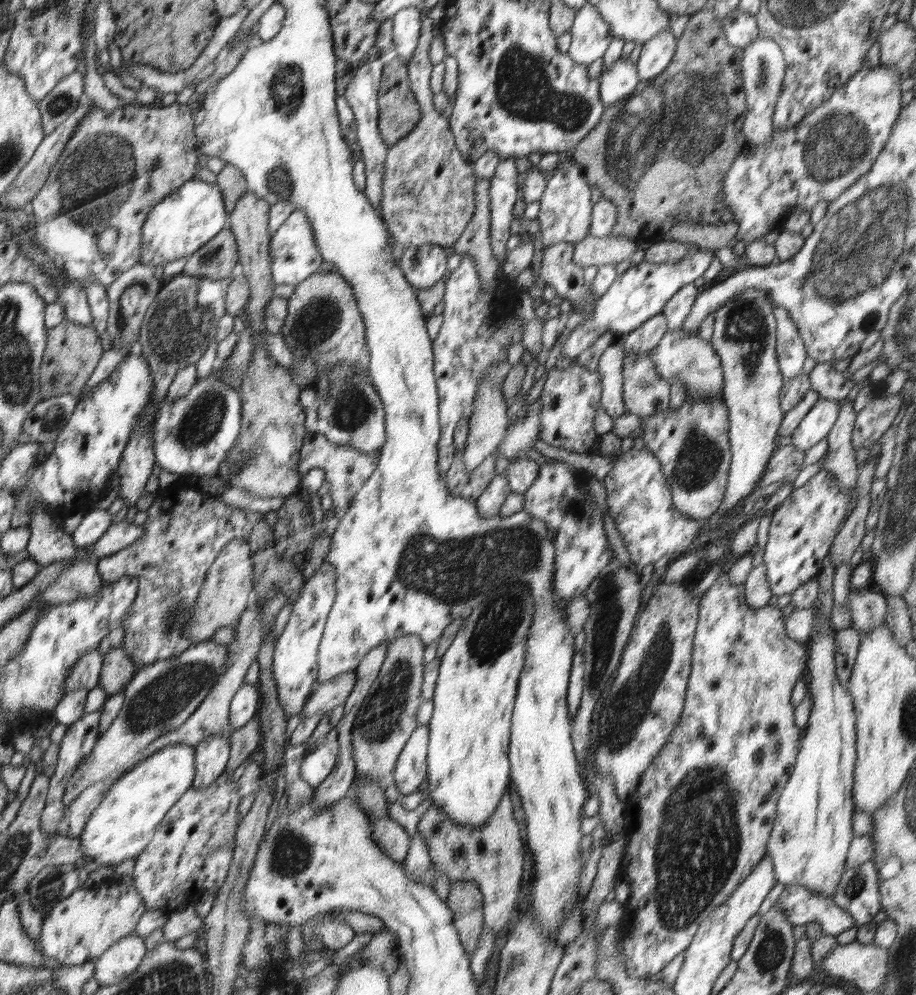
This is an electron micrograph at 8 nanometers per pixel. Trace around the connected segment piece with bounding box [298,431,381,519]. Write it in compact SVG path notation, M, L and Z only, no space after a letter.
M306 431L302 448L299 452L298 470L302 477L312 468L322 468L324 470L325 480L330 485L331 509L334 510L335 518L341 519L348 511L348 507L351 505L356 493L362 488L366 480L370 478L380 455L378 449L365 453L352 445L330 442L323 434Z

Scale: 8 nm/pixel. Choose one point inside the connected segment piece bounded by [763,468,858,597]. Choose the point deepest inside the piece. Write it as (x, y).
(803, 526)

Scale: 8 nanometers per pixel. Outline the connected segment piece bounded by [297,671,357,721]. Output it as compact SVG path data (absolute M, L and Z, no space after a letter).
M348 671L327 680L325 683L320 683L302 705L297 721L310 719L318 714L327 714L340 704L345 704L350 691L356 684L356 677L355 671Z

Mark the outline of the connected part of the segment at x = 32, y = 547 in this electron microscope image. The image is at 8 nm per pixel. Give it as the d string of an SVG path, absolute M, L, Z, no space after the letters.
M41 502L35 504L30 514L29 528L32 528L29 544L25 548L30 559L42 566L48 566L64 558L87 558L87 548L76 548L71 534L60 529Z

